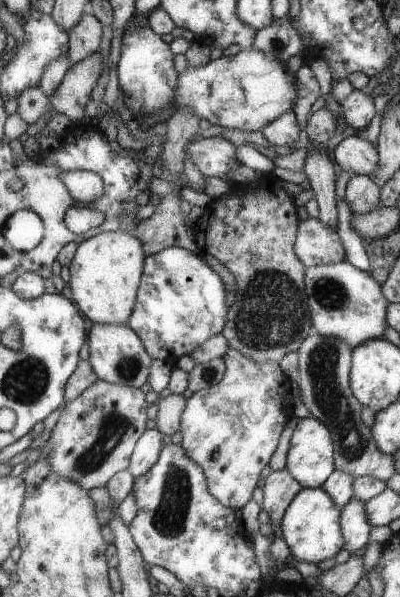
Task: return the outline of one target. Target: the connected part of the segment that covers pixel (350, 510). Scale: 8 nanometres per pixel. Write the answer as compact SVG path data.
M355 495L339 509L339 524L343 532L343 549L350 555L367 544L372 530L366 504Z

